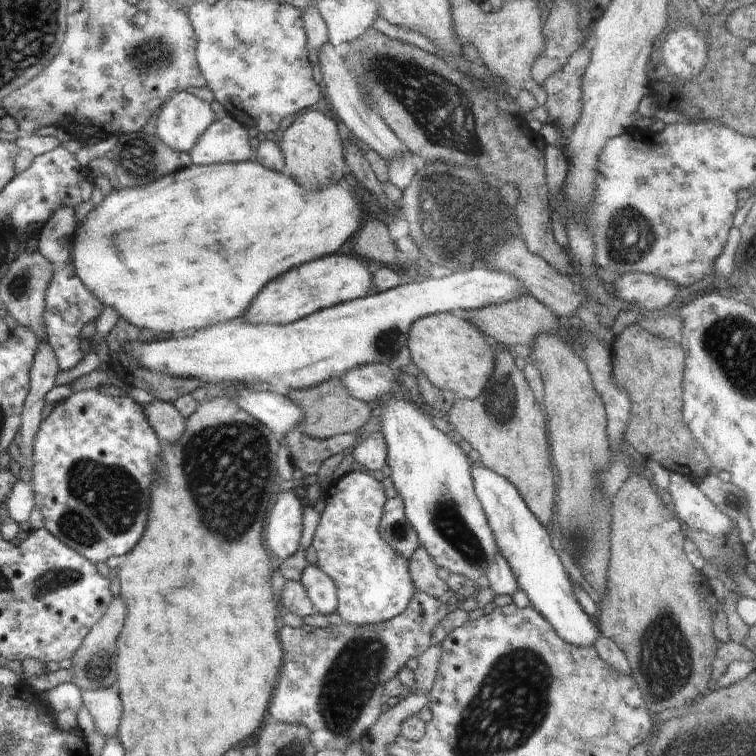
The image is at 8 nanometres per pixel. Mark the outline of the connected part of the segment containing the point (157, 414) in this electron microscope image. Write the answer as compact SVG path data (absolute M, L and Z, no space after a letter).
M155 398L154 401L144 404L142 408L161 444L176 442L180 434L184 432L186 419L176 410L173 403Z

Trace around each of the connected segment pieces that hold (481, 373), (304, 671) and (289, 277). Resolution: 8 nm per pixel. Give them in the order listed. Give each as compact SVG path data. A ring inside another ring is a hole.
M459 313L429 314L416 320L408 332L411 362L440 389L474 400L488 386L494 372L494 349L479 328Z
M415 591L404 612L378 624L355 625L342 622L338 625L329 624L326 628L281 624L279 639L283 650L283 666L267 712L278 722L304 726L316 752L340 750L342 754L346 754L346 748L354 740L363 738L380 718L384 684L397 676L398 670L406 666L409 658L422 656L431 647L430 638L434 626L442 622L451 608L451 603L442 603L425 592Z
M334 253L295 266L268 282L262 288L262 294L256 294L256 298L250 302L250 306L240 318L252 326L290 324L319 310L364 298L370 293L370 288L372 273L362 259L354 258L351 254Z

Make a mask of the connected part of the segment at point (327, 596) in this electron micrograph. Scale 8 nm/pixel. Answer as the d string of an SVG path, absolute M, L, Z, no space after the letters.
M307 564L301 576L315 612L325 617L337 611L337 588L332 578L318 564Z

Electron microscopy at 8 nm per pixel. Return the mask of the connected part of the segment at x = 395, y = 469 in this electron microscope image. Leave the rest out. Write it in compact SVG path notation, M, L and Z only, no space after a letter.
M409 396L387 397L380 406L382 410L376 411L376 416L382 420L382 430L388 448L388 466L390 478L394 488L398 491L404 505L407 522L416 531L419 542L432 556L437 568L444 568L450 573L462 574L477 584L480 576L487 576L490 566L500 556L496 546L494 532L486 520L486 514L474 492L472 478L472 461L460 448L458 443L452 442L446 433L440 431L432 424L429 409L418 399Z

